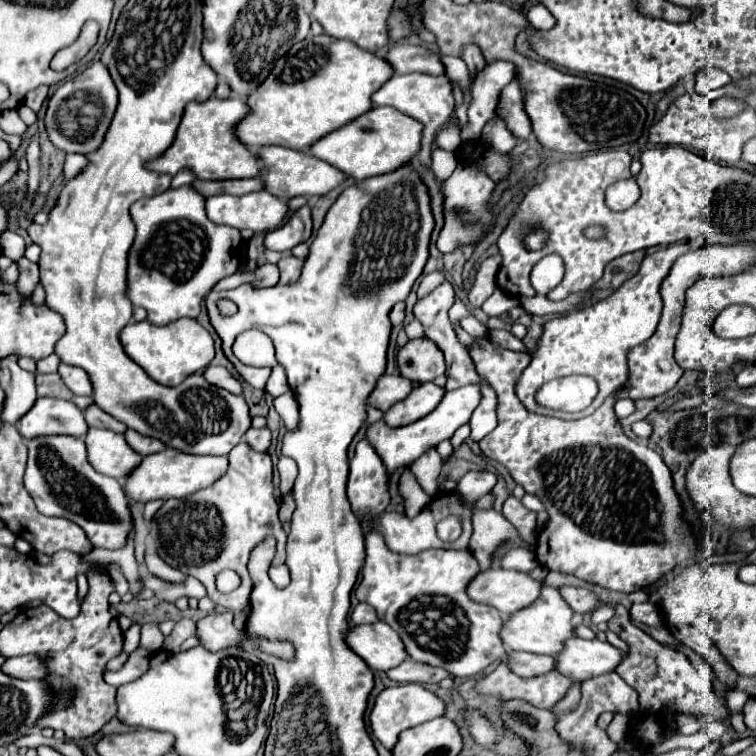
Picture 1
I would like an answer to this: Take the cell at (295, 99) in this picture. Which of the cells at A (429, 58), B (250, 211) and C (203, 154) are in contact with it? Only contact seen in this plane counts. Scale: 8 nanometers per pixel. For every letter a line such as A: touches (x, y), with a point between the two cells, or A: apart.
A: touches (390, 64)
B: apart
C: touches (238, 125)

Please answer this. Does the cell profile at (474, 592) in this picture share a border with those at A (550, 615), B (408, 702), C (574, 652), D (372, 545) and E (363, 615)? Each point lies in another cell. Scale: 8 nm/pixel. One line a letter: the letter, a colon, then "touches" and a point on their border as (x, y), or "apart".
A: touches (529, 604)
B: apart
C: apart
D: touches (482, 602)
E: apart

